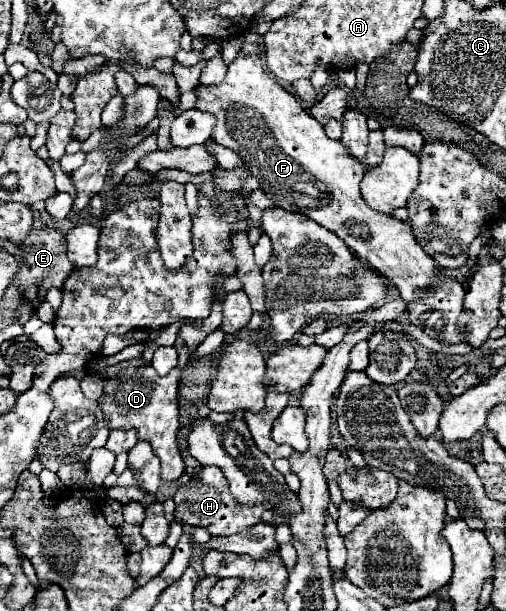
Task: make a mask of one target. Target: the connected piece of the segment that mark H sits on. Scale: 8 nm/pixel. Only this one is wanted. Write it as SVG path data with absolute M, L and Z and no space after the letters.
M203 466L199 474L188 485L184 485L176 491L174 503L176 503L176 519L182 525L208 527L210 535L240 533L240 531L256 525L260 521L262 513L266 509L270 509L270 505L238 505L238 501L234 501L232 493L228 489L226 477L215 466Z

